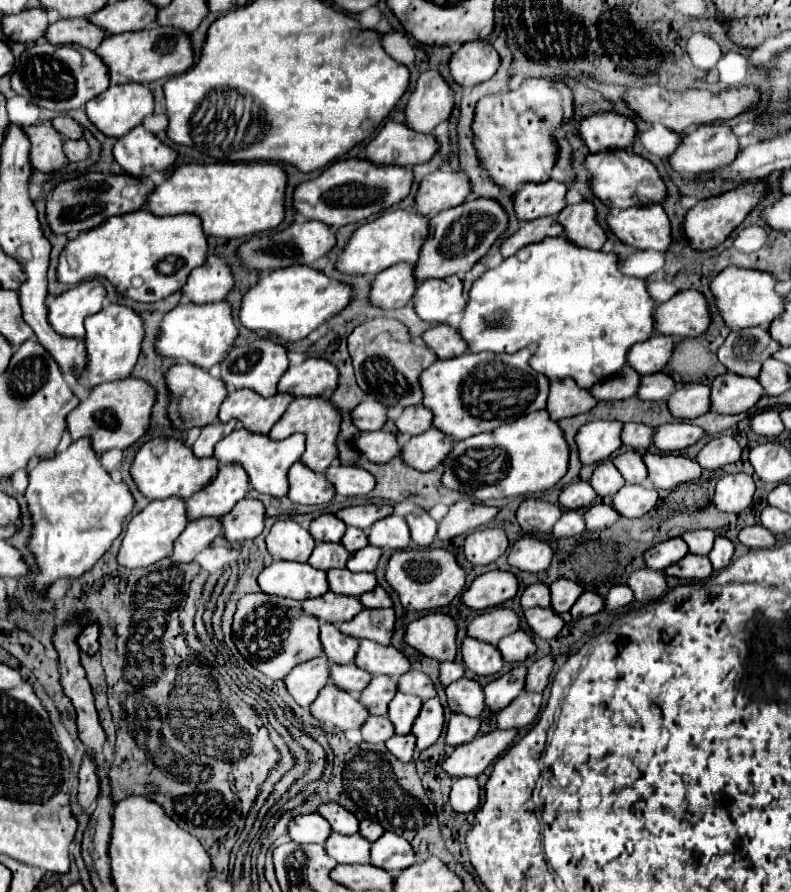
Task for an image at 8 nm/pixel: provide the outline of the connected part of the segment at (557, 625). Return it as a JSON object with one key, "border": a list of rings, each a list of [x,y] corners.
{"border":[[[540,607],[528,609],[524,611],[524,619],[532,629],[532,633],[544,641],[550,641],[564,627],[564,621],[552,609],[540,609]]]}

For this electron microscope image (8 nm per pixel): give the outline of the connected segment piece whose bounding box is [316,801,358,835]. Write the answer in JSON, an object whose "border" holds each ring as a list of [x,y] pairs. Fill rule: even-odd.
{"border":[[[334,801],[318,805],[316,811],[322,813],[322,817],[330,823],[332,831],[336,831],[336,833],[354,835],[358,831],[358,819],[350,811],[346,811],[342,805],[336,805]]]}

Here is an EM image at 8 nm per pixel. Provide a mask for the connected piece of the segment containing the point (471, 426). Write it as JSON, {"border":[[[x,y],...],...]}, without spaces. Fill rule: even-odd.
{"border":[[[522,349],[514,355],[464,353],[454,359],[434,361],[420,373],[420,387],[424,389],[422,405],[434,415],[432,427],[450,435],[454,441],[460,441],[546,409],[548,379],[530,369],[528,359],[532,357],[532,351],[534,349]]]}

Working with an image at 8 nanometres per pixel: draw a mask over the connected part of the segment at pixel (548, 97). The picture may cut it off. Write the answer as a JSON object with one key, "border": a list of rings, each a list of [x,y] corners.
{"border":[[[526,79],[516,91],[480,99],[474,111],[472,139],[482,169],[510,193],[516,193],[522,183],[548,181],[556,163],[552,131],[568,123],[572,111],[572,91],[564,83],[548,79]]]}

